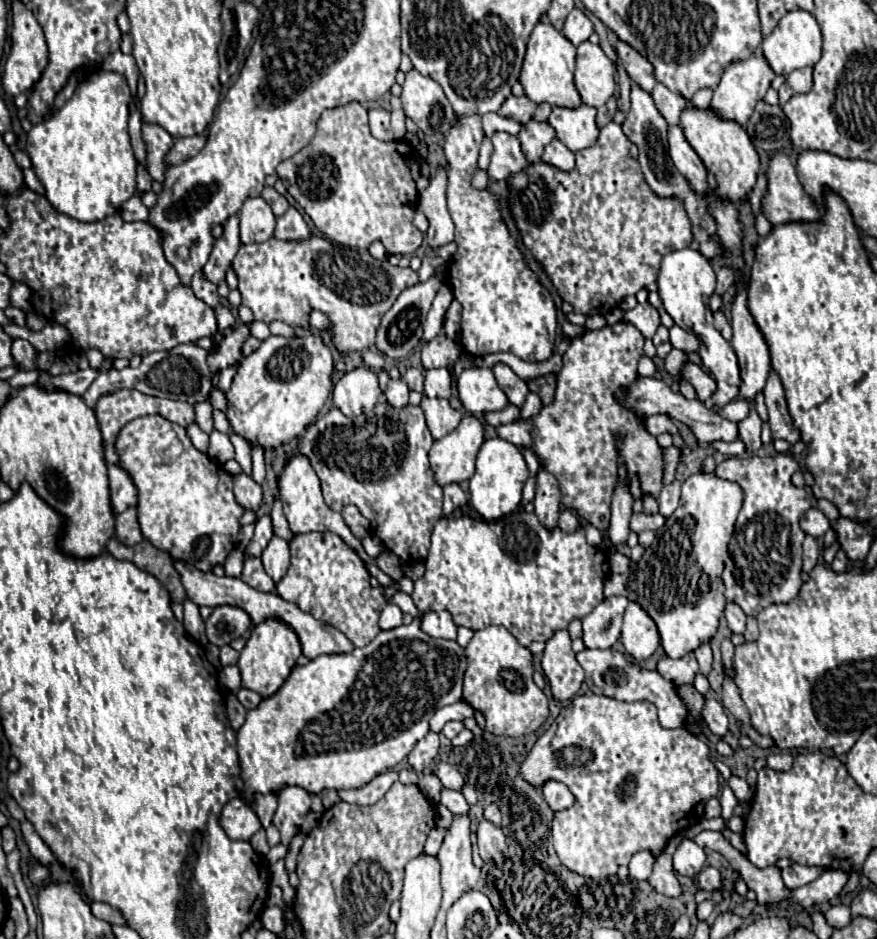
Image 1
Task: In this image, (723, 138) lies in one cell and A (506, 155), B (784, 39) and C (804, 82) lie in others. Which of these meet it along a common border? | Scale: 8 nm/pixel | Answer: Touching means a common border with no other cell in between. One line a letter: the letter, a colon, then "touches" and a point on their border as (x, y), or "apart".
A: apart
B: apart
C: apart

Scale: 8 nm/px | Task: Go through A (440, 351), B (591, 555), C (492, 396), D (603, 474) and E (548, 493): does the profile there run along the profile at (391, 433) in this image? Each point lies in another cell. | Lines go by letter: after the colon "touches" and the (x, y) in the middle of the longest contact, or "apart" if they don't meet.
A: apart
B: touches (430, 538)
C: apart
D: apart
E: apart

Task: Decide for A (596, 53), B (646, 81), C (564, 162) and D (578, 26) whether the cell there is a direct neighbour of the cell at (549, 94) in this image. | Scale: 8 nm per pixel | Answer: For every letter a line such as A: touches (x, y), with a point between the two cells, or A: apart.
A: touches (573, 77)
B: apart
C: apart
D: touches (568, 39)

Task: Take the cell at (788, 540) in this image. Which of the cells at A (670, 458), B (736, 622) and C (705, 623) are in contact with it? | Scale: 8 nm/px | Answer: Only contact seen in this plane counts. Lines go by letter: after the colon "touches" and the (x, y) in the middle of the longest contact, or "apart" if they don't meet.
A: apart
B: touches (739, 607)
C: touches (740, 507)

